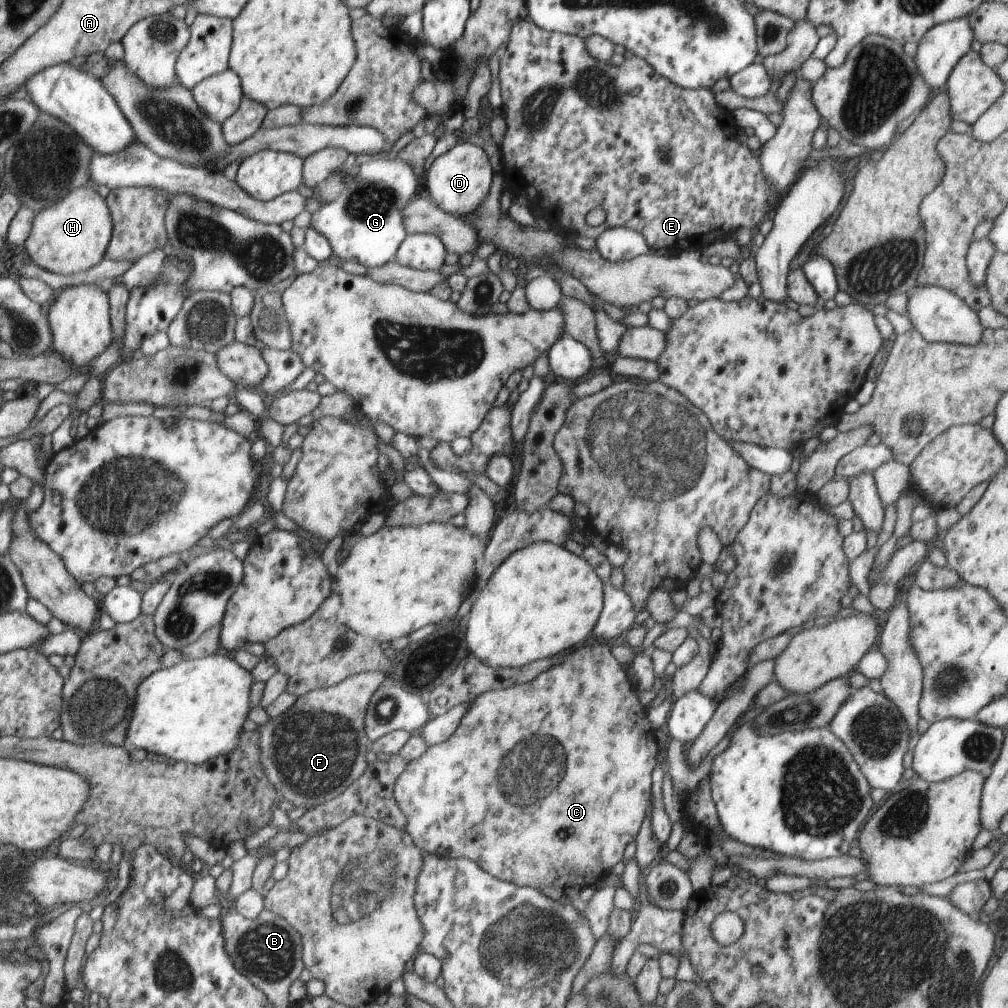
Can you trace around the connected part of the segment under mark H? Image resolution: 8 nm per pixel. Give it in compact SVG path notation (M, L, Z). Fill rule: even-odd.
M88 186L74 188L68 196L36 212L24 246L34 264L50 272L68 276L96 266L112 236L112 218L104 198Z

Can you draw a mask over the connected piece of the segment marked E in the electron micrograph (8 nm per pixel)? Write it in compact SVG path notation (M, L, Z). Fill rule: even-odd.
M528 18L519 20L511 28L508 42L500 52L498 78L504 104L503 116L506 121L504 140L500 146L504 189L522 194L532 202L532 205L540 207L547 223L556 230L567 233L568 236L576 234L596 240L608 228L624 227L640 232L652 251L662 250L662 248L667 248L673 253L700 251L716 240L728 239L739 228L747 227L757 231L766 213L771 206L776 206L773 204L779 200L774 190L766 184L760 158L754 156L746 144L736 141L740 128L735 124L732 112L716 103L711 89L706 87L687 89L678 86L660 76L643 58L634 56L626 59L621 65L598 62L587 51L585 39L572 34L538 28ZM636 88L638 94L631 94L631 91ZM596 208L605 211L604 222L594 227L586 225L586 215Z

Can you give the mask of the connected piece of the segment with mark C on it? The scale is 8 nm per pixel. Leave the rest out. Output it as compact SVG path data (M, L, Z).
M582 644L562 654L559 662L530 682L491 690L476 696L470 701L472 706L460 720L454 734L440 744L429 746L422 756L409 761L406 770L398 776L394 785L394 800L398 802L400 810L408 818L406 832L424 853L446 858L469 858L490 876L511 882L519 887L531 887L539 891L544 890L546 886L557 886L562 889L574 886L581 889L588 888L588 886L598 888L601 881L610 874L610 870L624 859L624 850L637 837L651 803L652 770L657 763L658 744L656 744L655 730L652 730L647 717L647 707L640 703L638 693L628 681L623 666L612 655L607 645L587 646Z

